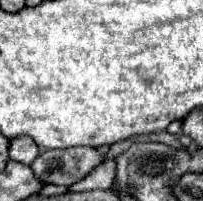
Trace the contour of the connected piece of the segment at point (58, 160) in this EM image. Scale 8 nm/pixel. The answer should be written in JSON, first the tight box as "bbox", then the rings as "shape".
{"bbox":[30,146,102,184],"shape":[[[74,146],[74,148],[62,148],[62,150],[42,150],[38,154],[38,158],[34,160],[34,164],[30,164],[30,168],[34,166],[34,176],[42,182],[42,184],[74,184],[76,180],[82,180],[94,166],[98,166],[102,162],[102,154],[96,148],[86,148],[86,146]]]}

